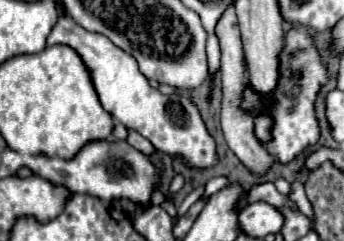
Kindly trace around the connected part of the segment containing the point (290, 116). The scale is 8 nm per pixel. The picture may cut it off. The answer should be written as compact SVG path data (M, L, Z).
M294 24L284 34L284 48L280 52L280 66L278 66L278 84L270 96L260 94L250 84L246 84L240 94L242 112L256 118L264 114L266 108L270 110L268 114L272 120L270 126L272 138L268 142L262 142L262 148L280 164L304 160L310 148L314 148L322 136L316 118L316 98L328 84L328 64L320 58L320 52L314 42L314 34L316 32L310 26L302 26L302 24Z

